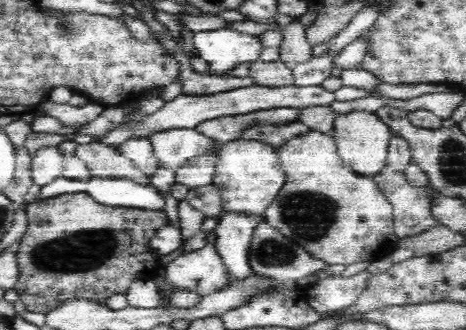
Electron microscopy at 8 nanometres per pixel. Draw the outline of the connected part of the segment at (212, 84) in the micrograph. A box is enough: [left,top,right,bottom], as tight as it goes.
[166,40,254,95]

